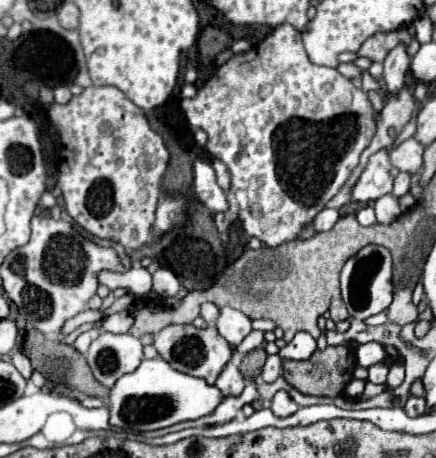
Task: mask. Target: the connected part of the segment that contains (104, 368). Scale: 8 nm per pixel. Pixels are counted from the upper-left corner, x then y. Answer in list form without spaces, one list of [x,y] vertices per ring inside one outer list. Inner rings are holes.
[[[102,332],[88,348],[86,360],[94,378],[106,388],[112,388],[120,376],[134,372],[140,366],[142,342],[132,334]]]

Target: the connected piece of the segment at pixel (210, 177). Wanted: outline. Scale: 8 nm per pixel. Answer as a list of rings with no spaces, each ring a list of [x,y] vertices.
[[[208,160],[194,162],[194,194],[212,214],[228,210],[226,192],[216,184],[214,168]]]

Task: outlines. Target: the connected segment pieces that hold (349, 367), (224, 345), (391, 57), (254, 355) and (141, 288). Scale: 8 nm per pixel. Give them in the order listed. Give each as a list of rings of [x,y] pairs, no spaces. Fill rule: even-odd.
[[[326,346],[324,350],[316,350],[308,360],[284,360],[282,362],[282,370],[284,370],[284,378],[290,386],[294,386],[296,390],[300,390],[302,394],[310,394],[310,396],[328,396],[328,398],[336,398],[344,392],[346,384],[352,380],[352,372],[356,368],[356,358],[354,358],[354,350],[350,350],[348,346]]]
[[[170,324],[164,330],[154,334],[154,346],[156,346],[158,354],[174,370],[190,374],[194,378],[204,378],[210,386],[214,386],[216,378],[220,376],[224,366],[234,356],[234,346],[230,346],[228,342],[224,342],[224,338],[220,338],[216,326],[196,328],[194,324]]]
[[[398,44],[384,60],[384,82],[390,92],[398,92],[404,88],[406,72],[410,66],[410,56],[406,48],[406,44]]]
[[[256,348],[252,352],[248,352],[244,358],[242,358],[242,366],[240,366],[240,372],[246,380],[256,380],[260,376],[260,370],[266,362],[266,352],[264,348]]]
[[[140,264],[132,266],[126,272],[112,272],[112,270],[102,270],[98,274],[98,282],[108,286],[110,290],[114,288],[126,288],[132,290],[136,298],[144,298],[146,294],[152,292],[152,274],[142,268]]]

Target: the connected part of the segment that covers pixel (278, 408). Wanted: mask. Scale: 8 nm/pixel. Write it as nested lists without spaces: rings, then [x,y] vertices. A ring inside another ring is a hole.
[[[276,392],[276,396],[272,398],[272,406],[270,410],[276,414],[276,416],[292,416],[296,410],[298,410],[298,404],[284,392]]]

